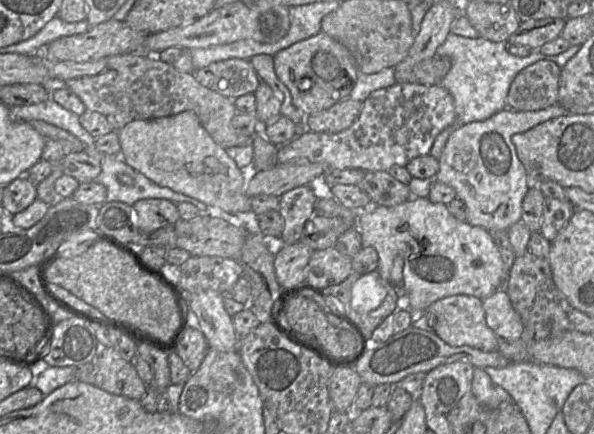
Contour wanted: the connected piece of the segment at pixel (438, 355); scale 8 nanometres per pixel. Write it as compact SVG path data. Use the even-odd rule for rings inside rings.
M414 326L391 336L382 343L371 343L367 351L350 367L354 367L362 383L372 386L380 384L396 384L404 377L430 370L453 362L466 362L474 368L504 368L512 362L500 352L484 352L470 346L452 347L445 343L435 332L422 330Z

